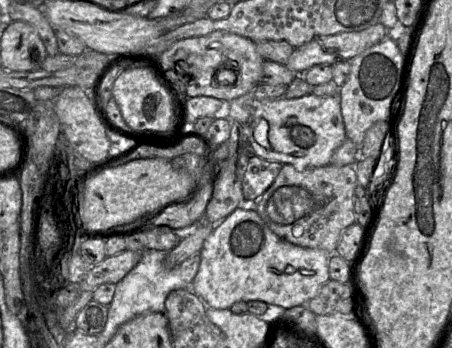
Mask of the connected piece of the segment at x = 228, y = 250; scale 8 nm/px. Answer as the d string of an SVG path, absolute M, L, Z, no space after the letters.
M242 204L231 215L214 226L200 251L201 262L191 289L208 308L230 309L236 302L260 300L269 306L289 309L307 304L330 280L329 257L321 249L301 247L277 236L249 204Z

